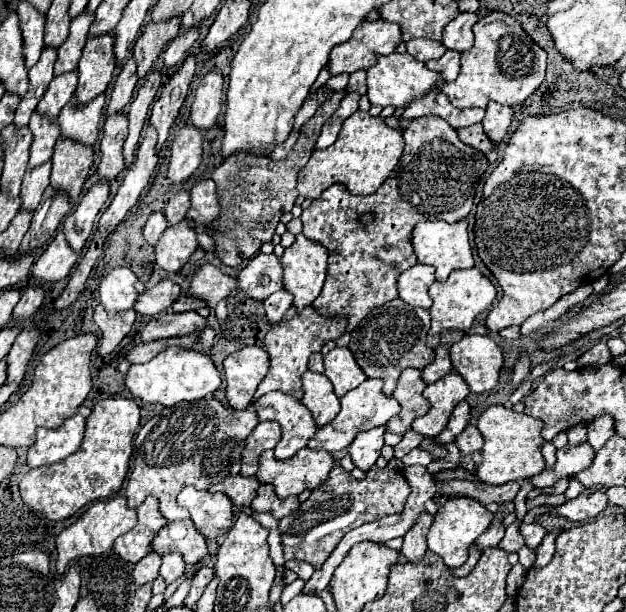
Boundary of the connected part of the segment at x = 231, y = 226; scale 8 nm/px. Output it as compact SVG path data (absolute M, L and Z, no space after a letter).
M333 92L329 100L325 100L317 108L315 116L303 124L297 144L283 160L269 160L269 158L253 160L253 164L247 170L245 168L239 170L237 160L225 160L213 172L211 178L217 186L221 214L217 222L209 224L207 228L211 230L211 238L215 240L215 256L221 262L225 262L227 266L241 266L245 260L251 260L259 252L259 248L275 236L275 226L279 224L279 218L295 206L295 200L299 196L295 188L297 172L301 170L303 164L307 164L307 158L315 148L321 126L339 108L341 98L343 98L341 92Z

